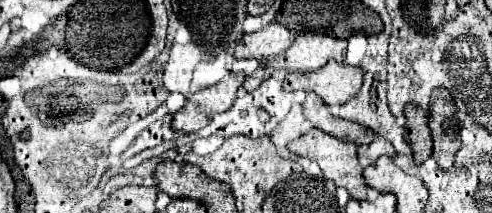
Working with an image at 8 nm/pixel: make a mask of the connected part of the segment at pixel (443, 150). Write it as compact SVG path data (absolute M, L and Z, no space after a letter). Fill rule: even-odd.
M456 108L456 120L440 120L442 116L432 116L432 112L428 110L430 116L430 134L432 134L432 158L442 164L440 168L450 168L454 164L456 152L462 146L462 138L460 138L460 112Z

